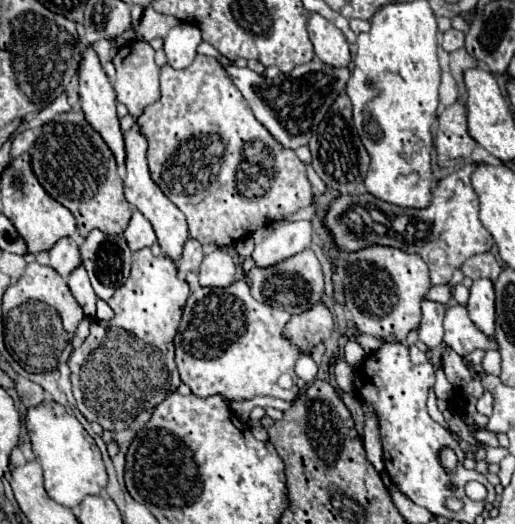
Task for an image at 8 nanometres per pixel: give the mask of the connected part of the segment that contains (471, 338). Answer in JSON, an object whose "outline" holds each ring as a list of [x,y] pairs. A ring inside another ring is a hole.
{"outline":[[[454,304],[446,310],[444,330],[446,330],[444,342],[448,346],[452,346],[460,356],[468,356],[476,348],[480,348],[480,350],[496,350],[498,348],[494,338],[484,336],[484,332],[480,332],[476,328],[476,324],[472,324],[468,310],[462,304]]]}

